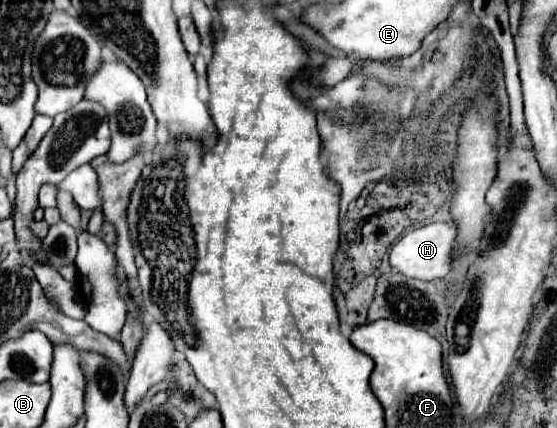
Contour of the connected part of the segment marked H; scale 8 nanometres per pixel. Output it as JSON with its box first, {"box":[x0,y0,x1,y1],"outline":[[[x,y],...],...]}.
{"box":[389,222,455,280],"outline":[[[433,222],[421,228],[415,228],[407,232],[399,242],[391,248],[389,264],[393,270],[397,270],[403,276],[417,278],[417,280],[435,280],[435,278],[445,278],[449,274],[449,258],[453,252],[453,240],[455,240],[455,224],[443,224],[443,222]]]}

